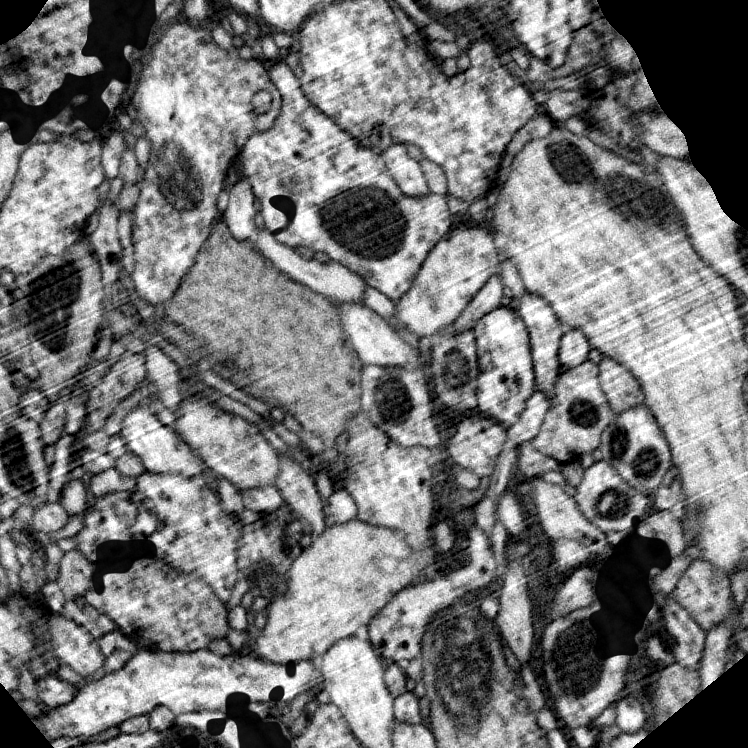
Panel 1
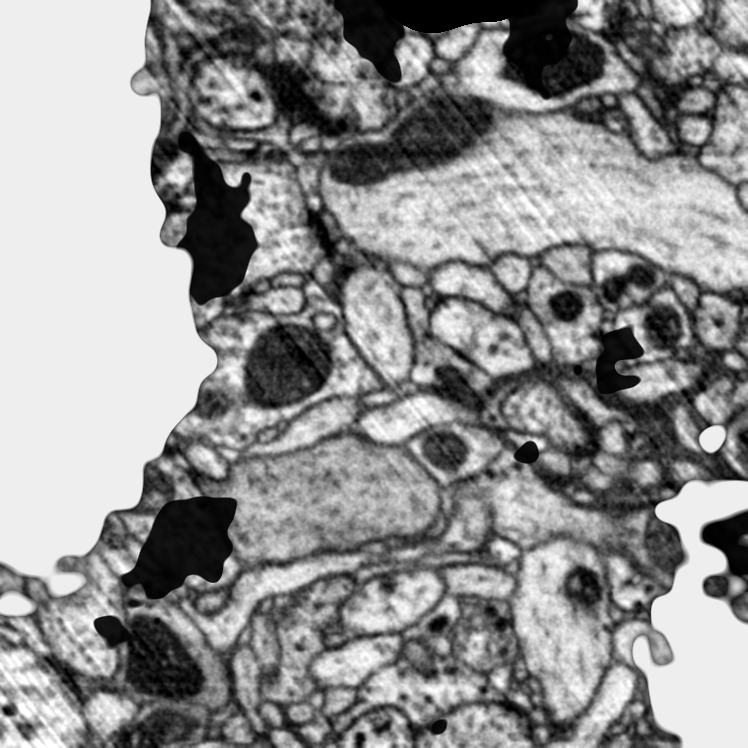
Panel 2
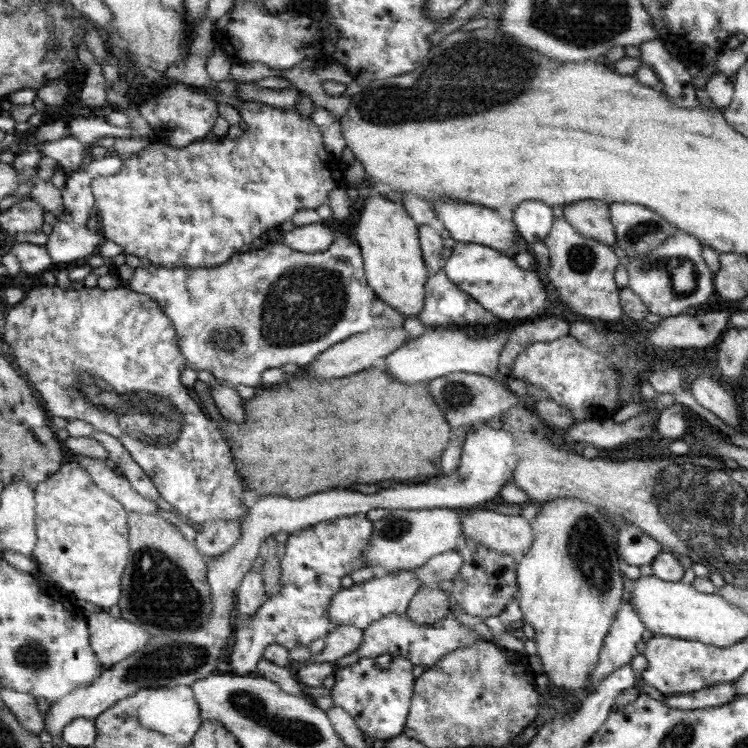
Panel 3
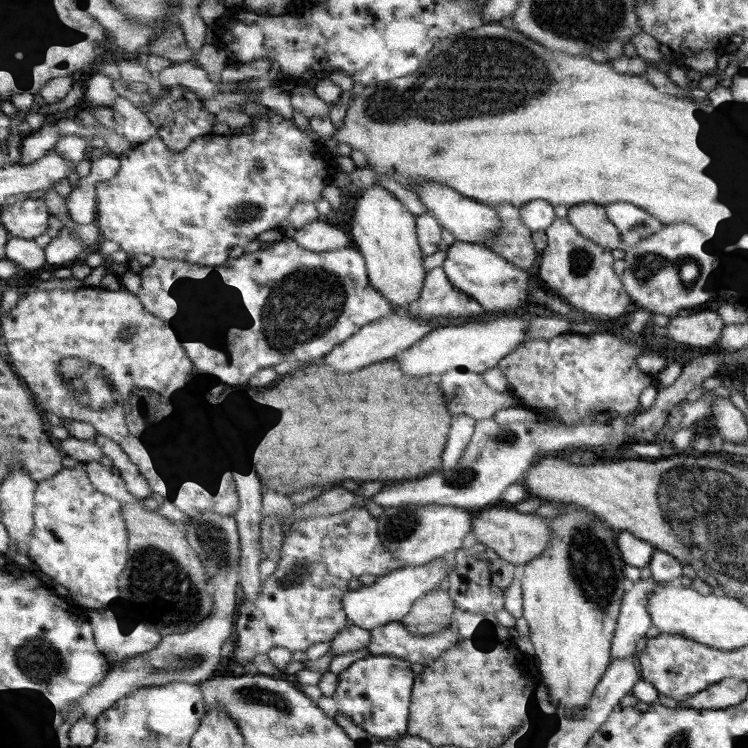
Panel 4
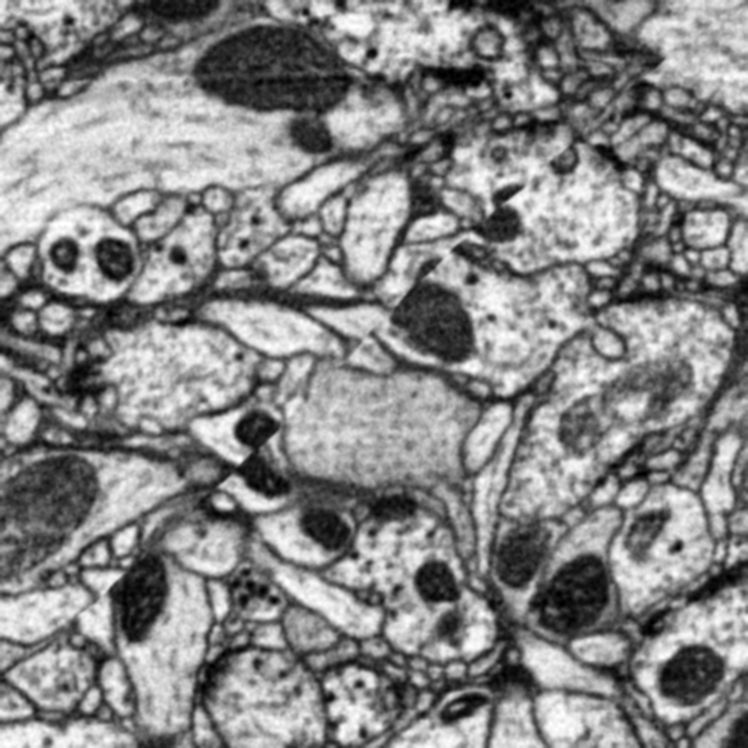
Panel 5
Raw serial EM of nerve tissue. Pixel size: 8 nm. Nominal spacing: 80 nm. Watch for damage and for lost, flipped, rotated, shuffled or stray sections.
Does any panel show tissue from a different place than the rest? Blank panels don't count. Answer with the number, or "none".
none

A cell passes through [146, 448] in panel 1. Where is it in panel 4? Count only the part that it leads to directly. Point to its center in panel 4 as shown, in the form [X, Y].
[389, 600]

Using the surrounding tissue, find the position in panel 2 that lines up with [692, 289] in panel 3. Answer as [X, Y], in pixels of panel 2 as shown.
[675, 333]

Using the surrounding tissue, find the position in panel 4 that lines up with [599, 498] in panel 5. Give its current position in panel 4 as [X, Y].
[137, 488]

